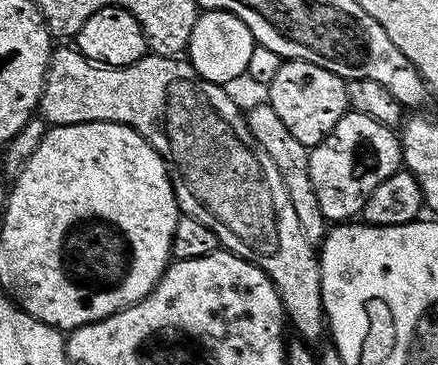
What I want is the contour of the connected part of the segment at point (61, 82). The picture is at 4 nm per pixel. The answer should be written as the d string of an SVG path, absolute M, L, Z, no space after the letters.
M57 46L52 53L52 59L48 62L48 72L44 78L44 88L40 94L39 114L47 119L49 124L61 127L62 125L74 125L75 123L121 123L127 127L132 127L147 143L157 151L164 162L168 164L168 170L174 180L176 189L176 202L179 203L181 212L190 217L198 217L202 225L209 229L214 229L218 237L221 248L232 254L258 265L270 277L270 281L276 286L276 291L280 295L280 300L284 306L284 313L287 322L290 324L297 336L305 343L315 344L315 339L325 338L326 335L326 316L324 314L324 302L320 292L320 260L315 246L308 243L306 234L302 231L302 226L298 223L297 214L291 205L290 196L287 193L286 185L283 184L278 168L274 161L267 156L266 149L262 147L251 135L248 128L248 120L245 112L241 109L230 96L227 95L225 88L219 83L211 83L202 78L201 75L192 67L191 63L180 57L169 57L166 55L147 54L136 63L131 63L129 67L107 67L105 63L95 63L86 58L75 46Z

